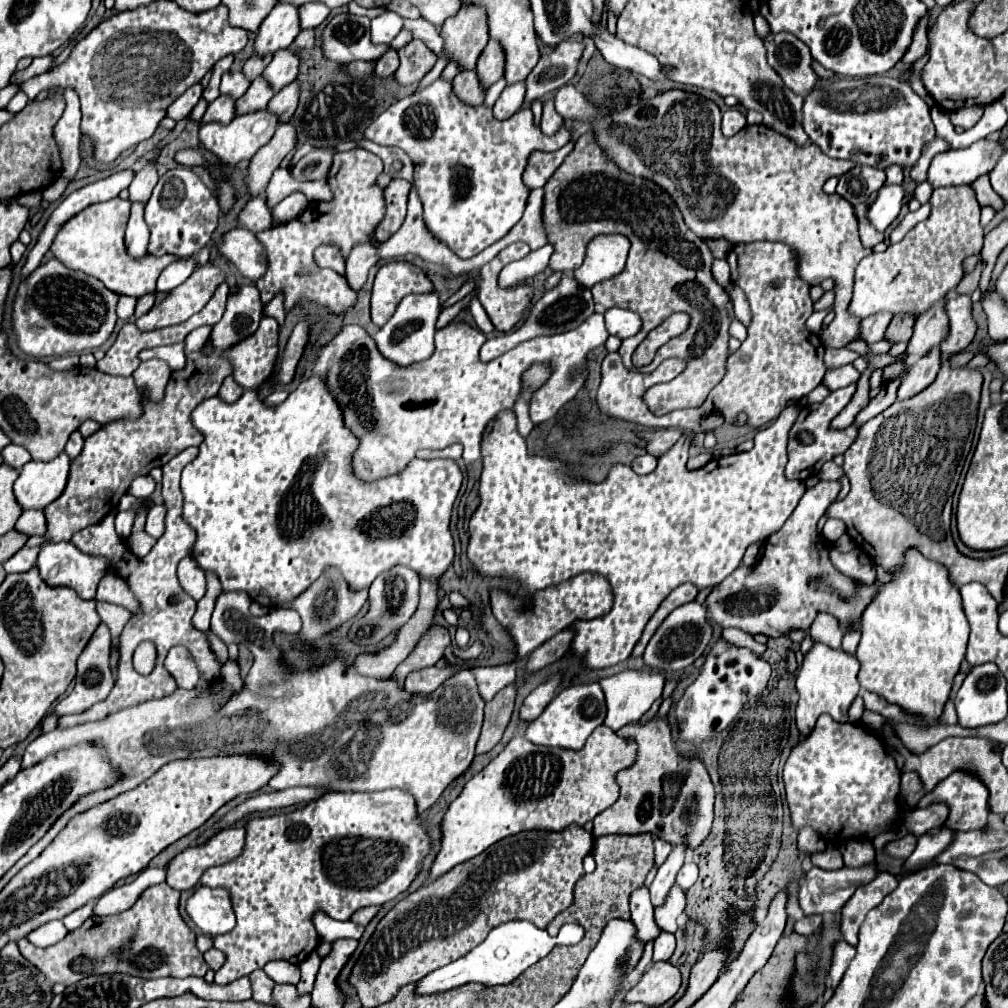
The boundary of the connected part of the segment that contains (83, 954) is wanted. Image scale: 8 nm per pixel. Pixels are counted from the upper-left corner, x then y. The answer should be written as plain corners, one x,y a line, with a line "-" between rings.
167,882
151,886
125,912
113,916
91,916
81,928
69,932
61,942
49,948
37,948
27,938
21,938
21,954
35,964
53,984
75,984
91,974
125,972
137,978
187,978
205,976
207,964
195,946
195,932
183,922
179,914
179,892
171,890

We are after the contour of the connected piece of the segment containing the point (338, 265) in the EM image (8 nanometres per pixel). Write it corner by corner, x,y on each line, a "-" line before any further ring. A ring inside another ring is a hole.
323,244
315,250
315,260
321,268
329,266
333,268
337,274
345,276
345,258
341,256
341,250
335,244

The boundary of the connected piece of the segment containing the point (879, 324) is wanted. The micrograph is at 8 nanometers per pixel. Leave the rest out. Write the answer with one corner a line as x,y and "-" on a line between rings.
879,312
875,316
867,316
861,324
861,336
867,344
875,344
883,338
889,322
891,322
891,312

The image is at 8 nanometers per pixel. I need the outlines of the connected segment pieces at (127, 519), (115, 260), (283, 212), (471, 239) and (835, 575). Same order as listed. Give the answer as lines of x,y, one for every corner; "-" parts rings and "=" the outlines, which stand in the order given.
125,510
125,512
119,512
115,516
115,530
117,530
117,534
121,538
129,538
133,522
135,522
135,516
137,516
137,510
=
121,198
87,206
77,216
73,216
67,224
63,224
63,228
59,230
51,246
51,252
67,268
81,270
89,276
99,278
111,292
119,296
141,298
149,292
155,292
155,282
163,272
163,268
167,268
173,260
179,260
179,258
145,256
143,260
133,260
133,256
127,254
127,246
125,246
125,226
129,218
129,208
131,208
131,202
=
293,192
289,194
285,200
281,200
275,206
273,216
279,222
287,222
287,220
295,220
295,216
299,216
299,212
303,212
303,208
307,208
307,198
303,192
=
437,78
423,90
417,90
391,104
365,130
365,138
381,146
399,146
411,156
415,164
415,186
425,208
427,228
457,256
473,258
493,242
501,240
521,220
531,194
531,188
527,188
523,182
523,172
531,152
555,152
571,142
573,134
565,124
553,136
543,134
533,120
531,108
521,108
511,118
499,122
493,118
493,112
487,106
471,108
469,104
461,104
451,88
451,80
=
821,480
815,488
809,488
803,498
799,500
795,512
789,516
789,520
783,524
783,528
775,534
771,534
765,540
765,550
761,560
755,566
739,566
731,576
727,576
715,590
707,596
707,612
715,624
721,628
741,628
749,634
765,634
767,638
779,638
783,634
789,634
791,630
809,630
815,616
819,612
827,612
835,616
843,628
843,632
851,628
861,628
859,620
863,614
863,608
871,602
871,596
879,590
877,584
863,584
857,582
845,574
841,574
829,560
829,542
823,538
823,534
817,532
817,522
829,508
829,504
837,498
841,490
841,482
827,482

